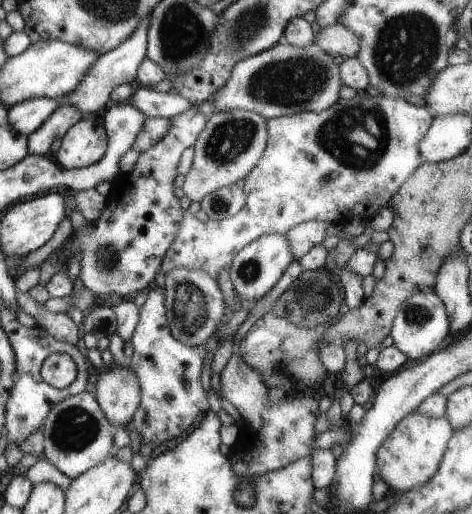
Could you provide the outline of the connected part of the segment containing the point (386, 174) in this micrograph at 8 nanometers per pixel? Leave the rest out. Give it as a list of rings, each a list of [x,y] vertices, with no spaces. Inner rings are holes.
[[[383,94],[377,96],[360,97],[358,95],[350,99],[340,99],[320,112],[306,111],[303,113],[294,113],[288,116],[279,116],[275,118],[267,119],[267,131],[268,139],[264,152],[261,155],[261,159],[257,162],[257,165],[253,167],[251,173],[245,178],[245,185],[243,191],[246,193],[246,202],[243,209],[240,209],[235,215],[230,218],[222,220],[200,221],[195,217],[195,214],[189,211],[189,208],[183,213],[183,219],[177,227],[177,237],[173,241],[173,245],[169,247],[169,251],[163,258],[160,271],[166,276],[169,271],[176,269],[197,269],[197,272],[201,272],[203,277],[213,277],[215,281],[218,281],[218,277],[223,271],[230,269],[233,258],[249,243],[253,243],[259,237],[264,235],[271,235],[271,233],[279,233],[279,235],[286,235],[287,231],[296,225],[308,221],[323,221],[327,225],[343,225],[353,219],[367,219],[371,221],[383,207],[387,206],[389,200],[397,190],[413,175],[413,172],[422,164],[419,153],[419,141],[423,139],[423,135],[427,133],[427,129],[431,127],[433,123],[433,115],[429,113],[429,109],[425,106],[417,106],[408,103],[401,97],[385,97]]]

